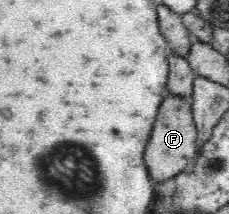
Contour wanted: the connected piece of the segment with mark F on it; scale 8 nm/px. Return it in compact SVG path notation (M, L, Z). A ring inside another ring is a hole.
M166 91L166 96L161 98L160 110L154 120L154 126L150 131L148 146L144 152L146 166L150 170L150 176L154 182L164 182L176 176L189 166L197 152L197 125L193 117L193 105L191 101L176 95L176 93Z

